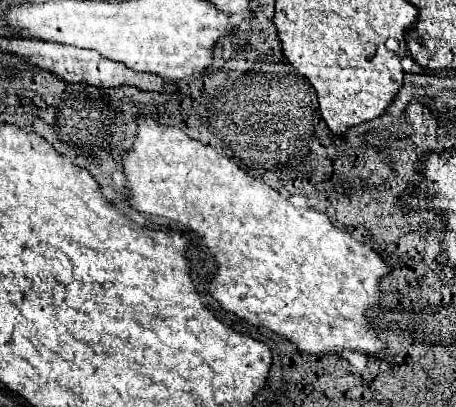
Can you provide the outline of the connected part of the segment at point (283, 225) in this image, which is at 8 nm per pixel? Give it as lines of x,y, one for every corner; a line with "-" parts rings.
138,118
134,148
124,154
124,174
130,186
130,206
142,214
162,216
192,230
218,262
210,294
226,312
244,318
252,326
264,326
284,336
308,354
360,352
366,356
392,354
376,336
366,316
376,308
382,290
380,282
392,272
384,258
350,232
338,230
330,218
312,210
302,196
282,196
266,182
252,178
230,158
210,146
188,138
180,128
160,126
152,118

